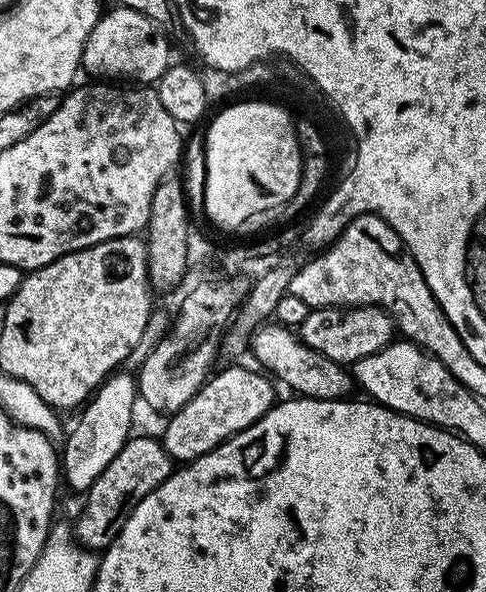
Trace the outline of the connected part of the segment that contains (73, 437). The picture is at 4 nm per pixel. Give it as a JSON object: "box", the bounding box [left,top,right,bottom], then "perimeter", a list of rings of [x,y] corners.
{"box":[60,371,137,493],"perimeter":[[[117,371],[107,376],[105,382],[87,400],[79,412],[80,417],[72,431],[67,432],[60,453],[60,471],[66,486],[84,493],[95,483],[100,473],[108,467],[108,462],[116,457],[131,436],[132,413],[137,404],[137,380],[130,372]]]}

